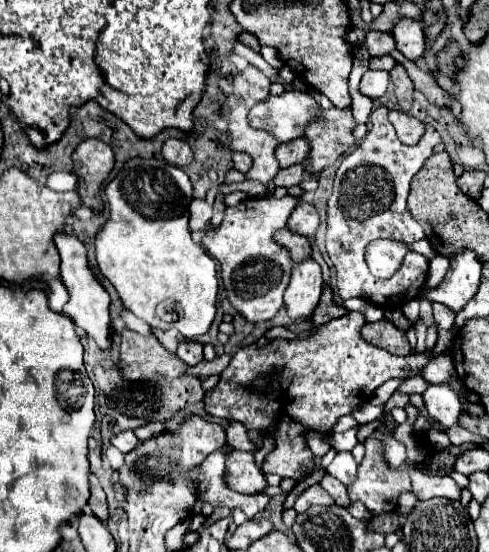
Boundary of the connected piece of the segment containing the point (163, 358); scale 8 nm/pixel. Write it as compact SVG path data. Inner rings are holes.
M124 329L122 331L122 343L120 343L120 375L124 381L160 381L160 379L166 379L166 381L172 381L172 379L178 379L182 375L192 375L192 377L198 377L198 379L208 379L210 375L220 375L222 369L230 363L230 355L218 355L214 361L202 361L200 365L196 367L188 367L184 365L176 353L168 351L154 333L148 333L148 335L140 335L136 331L130 331L130 329Z

